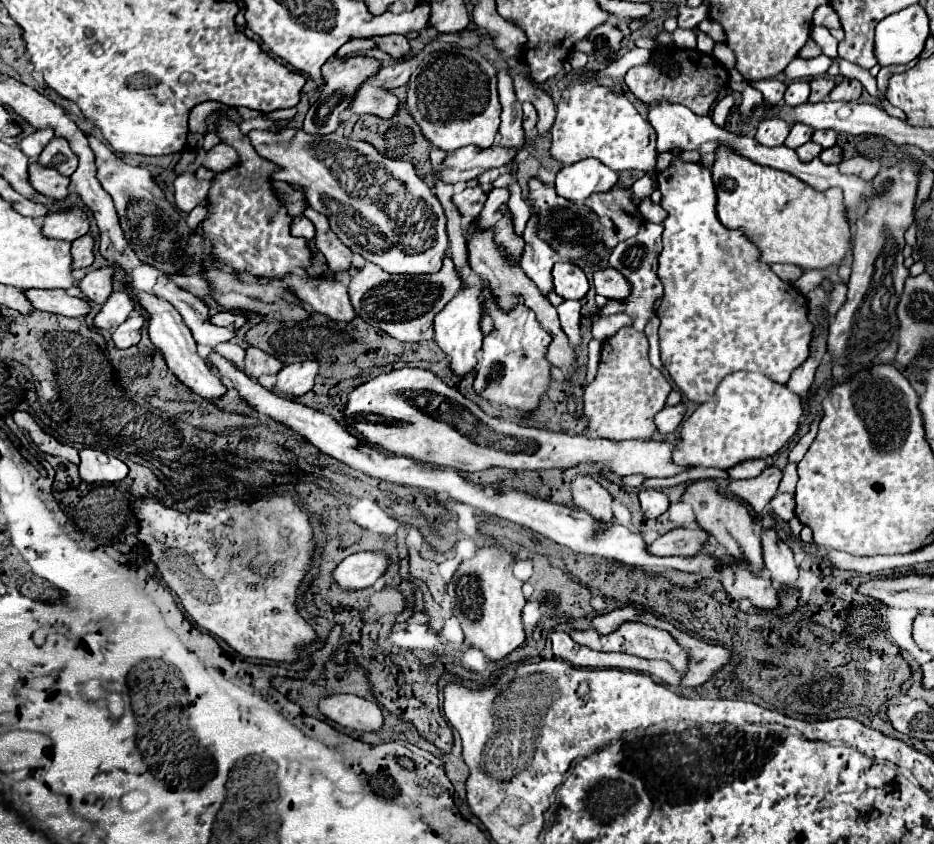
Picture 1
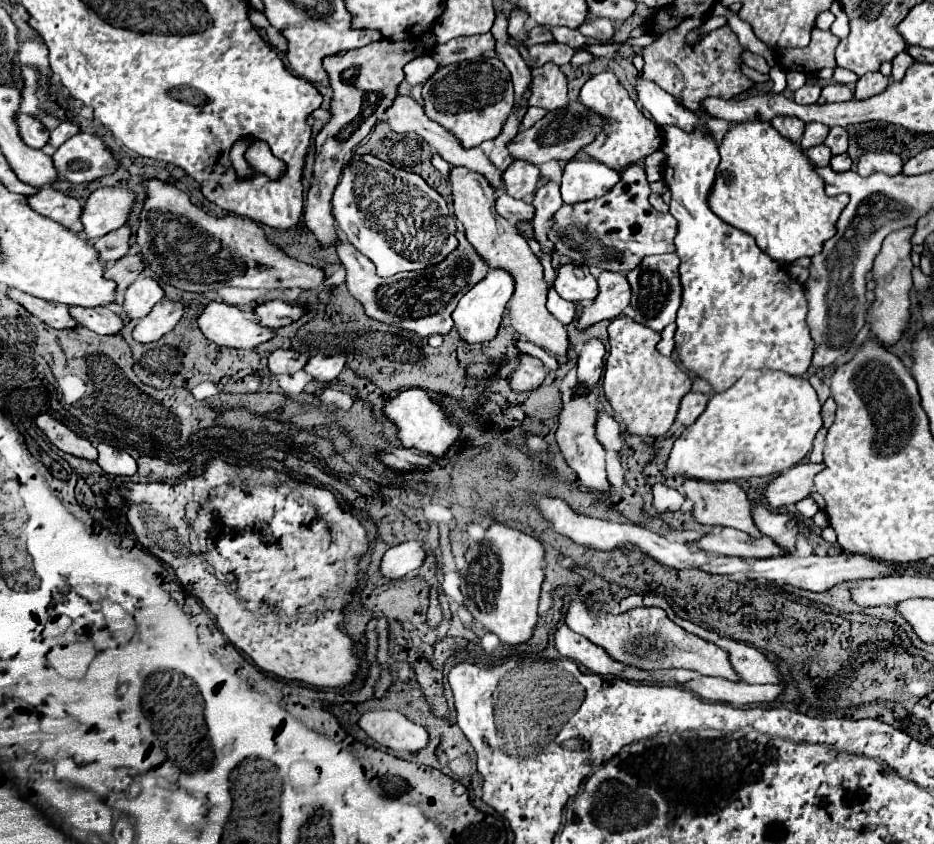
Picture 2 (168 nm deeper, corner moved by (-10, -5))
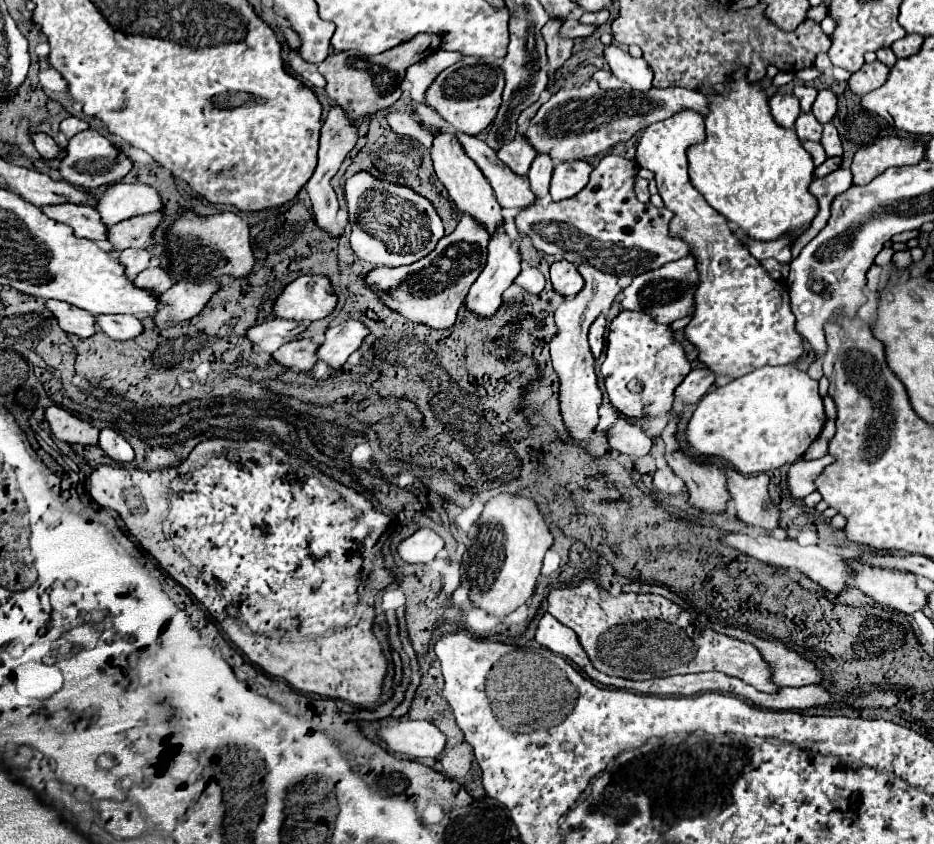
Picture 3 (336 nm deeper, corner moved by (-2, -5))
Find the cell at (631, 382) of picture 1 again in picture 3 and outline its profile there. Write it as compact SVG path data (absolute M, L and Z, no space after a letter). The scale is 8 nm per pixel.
M622 311L610 323L606 359L600 367L610 403L630 419L658 417L672 409L674 389L690 373L692 365L682 343L674 339L670 325L656 323L642 311Z

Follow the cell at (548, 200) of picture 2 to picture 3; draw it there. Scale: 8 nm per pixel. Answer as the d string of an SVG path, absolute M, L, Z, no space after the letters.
M538 153L536 159L532 161L532 167L528 171L528 179L530 179L530 185L534 187L534 191L538 191L540 199L548 195L552 169L554 169L554 159L550 159L550 155Z

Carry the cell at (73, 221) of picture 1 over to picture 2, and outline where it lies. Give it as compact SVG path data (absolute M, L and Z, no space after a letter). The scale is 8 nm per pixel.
M120 187L96 189L88 197L80 215L80 223L84 227L82 235L86 239L96 239L122 227L128 219L134 197L134 191Z

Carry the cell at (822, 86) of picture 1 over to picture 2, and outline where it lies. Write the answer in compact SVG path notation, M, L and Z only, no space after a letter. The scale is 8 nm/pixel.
M830 83L826 87L822 87L822 95L818 99L818 103L836 103L836 101L850 101L852 99L852 91L846 85L836 85Z

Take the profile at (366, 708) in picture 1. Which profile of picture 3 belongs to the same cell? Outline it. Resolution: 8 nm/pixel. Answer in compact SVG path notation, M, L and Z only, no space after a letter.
M382 721L378 733L392 751L410 757L438 757L446 747L446 735L430 721Z

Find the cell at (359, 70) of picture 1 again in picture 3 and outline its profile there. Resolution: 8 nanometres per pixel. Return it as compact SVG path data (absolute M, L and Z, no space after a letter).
M418 35L418 39L410 39L412 43L402 43L402 47L394 47L390 51L384 51L382 55L374 57L360 57L356 51L342 51L328 55L320 65L318 71L326 79L326 93L344 109L354 115L354 119L366 117L370 113L378 113L380 109L388 109L392 103L396 103L402 95L400 83L406 75L406 69L418 61L424 61L432 53L440 49L438 35Z

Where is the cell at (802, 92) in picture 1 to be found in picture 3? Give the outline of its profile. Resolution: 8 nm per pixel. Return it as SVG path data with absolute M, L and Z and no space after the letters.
M800 85L800 87L794 87L794 95L798 97L802 111L806 113L806 111L810 111L810 109L812 109L812 103L816 101L816 95L818 95L818 91L816 91L814 87Z

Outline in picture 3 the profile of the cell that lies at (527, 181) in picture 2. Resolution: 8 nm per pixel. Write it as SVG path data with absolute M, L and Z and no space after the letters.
M520 129L514 137L514 141L506 143L506 147L498 149L498 157L512 169L518 171L518 175L526 175L530 169L532 159L536 157L536 149L528 143L524 129Z

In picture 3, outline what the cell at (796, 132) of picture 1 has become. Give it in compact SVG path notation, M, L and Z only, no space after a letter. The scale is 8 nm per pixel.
M802 113L798 119L796 119L796 135L800 141L820 141L822 137L822 125L814 119L812 113Z

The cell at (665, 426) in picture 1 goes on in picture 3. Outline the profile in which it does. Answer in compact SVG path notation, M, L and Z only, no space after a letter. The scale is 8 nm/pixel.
M696 367L696 369L692 369L692 371L688 373L688 377L678 385L676 395L680 397L680 401L682 401L684 405L696 403L696 401L702 399L702 395L708 393L708 389L712 387L714 379L716 379L716 377L714 377L714 373L712 373L710 369L706 369L706 367Z

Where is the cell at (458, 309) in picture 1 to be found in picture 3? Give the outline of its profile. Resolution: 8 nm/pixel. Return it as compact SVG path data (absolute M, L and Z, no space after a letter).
M504 221L498 223L492 239L490 239L490 245L488 245L488 263L484 267L484 271L480 273L480 277L474 281L474 285L470 287L470 293L466 297L466 307L470 311L474 311L476 315L482 315L482 317L490 317L498 311L498 307L502 305L502 293L512 285L512 281L516 279L516 275L520 273L520 251L518 247L514 245L514 239L506 233L504 229Z

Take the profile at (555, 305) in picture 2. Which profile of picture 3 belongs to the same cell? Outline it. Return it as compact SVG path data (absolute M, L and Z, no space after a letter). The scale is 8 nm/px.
M526 267L516 277L516 283L528 293L540 293L544 289L544 275L540 273L538 267Z

